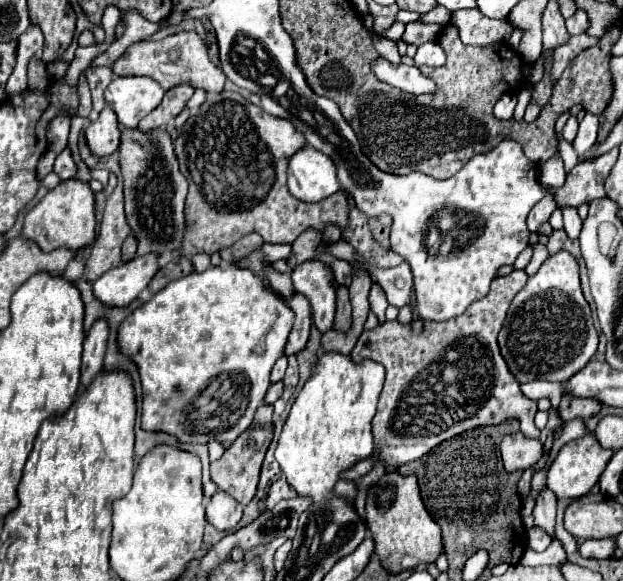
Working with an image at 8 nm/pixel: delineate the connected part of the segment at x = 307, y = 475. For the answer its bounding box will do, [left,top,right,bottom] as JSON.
[276,353,384,501]

